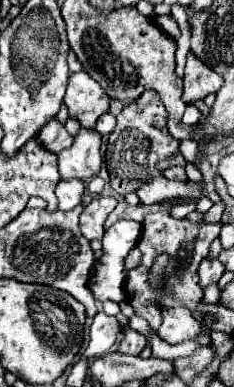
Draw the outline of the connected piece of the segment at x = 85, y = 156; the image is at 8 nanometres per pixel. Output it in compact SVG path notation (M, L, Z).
M81 129L73 145L57 155L61 181L67 181L67 179L87 181L99 173L101 163L103 163L101 135L95 129Z

